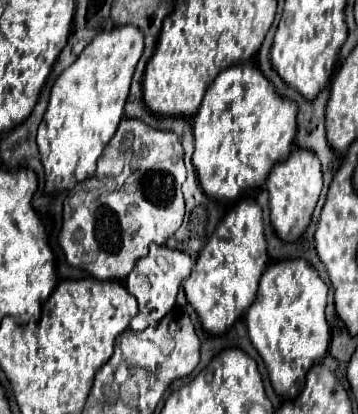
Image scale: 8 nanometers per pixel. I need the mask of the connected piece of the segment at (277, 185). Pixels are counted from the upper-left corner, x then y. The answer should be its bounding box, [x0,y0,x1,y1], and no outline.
[267,148,323,242]

